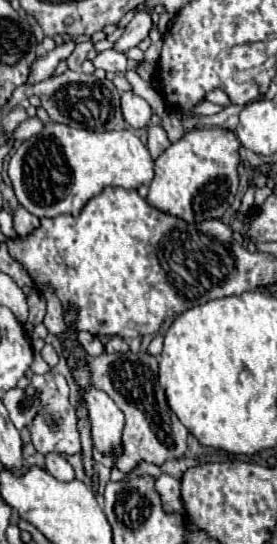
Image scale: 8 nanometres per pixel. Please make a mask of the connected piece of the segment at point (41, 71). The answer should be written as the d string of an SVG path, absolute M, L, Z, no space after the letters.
M69 41L69 43L57 45L53 51L45 53L45 55L37 57L37 61L33 63L33 69L31 69L31 73L29 73L29 81L27 81L27 83L33 85L33 83L37 83L37 81L49 79L49 77L55 73L57 63L59 63L61 59L67 59L73 49L75 49L75 43Z

